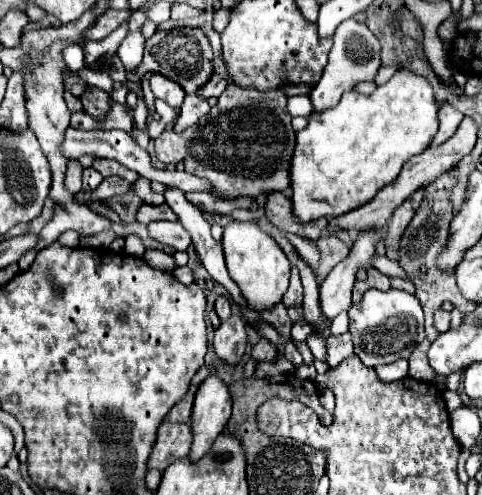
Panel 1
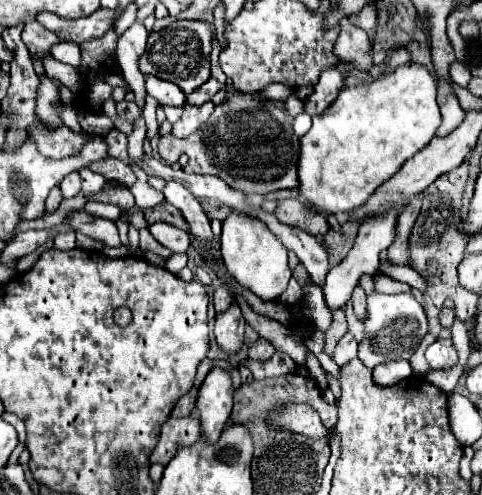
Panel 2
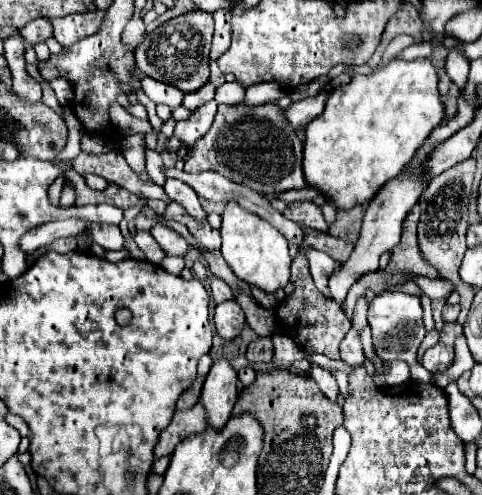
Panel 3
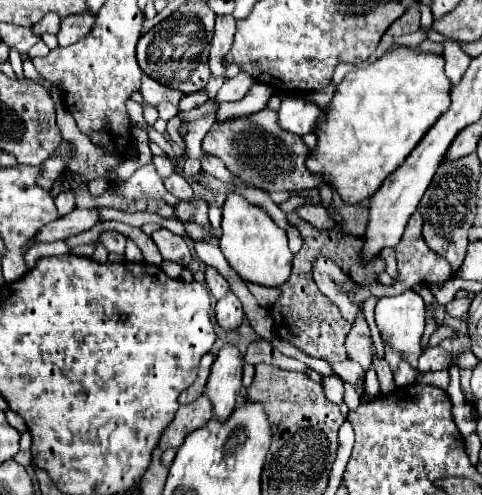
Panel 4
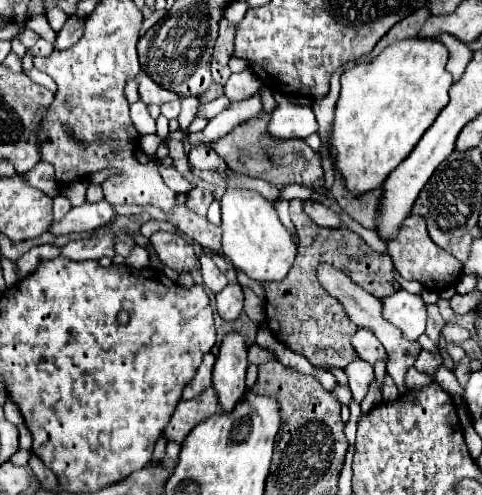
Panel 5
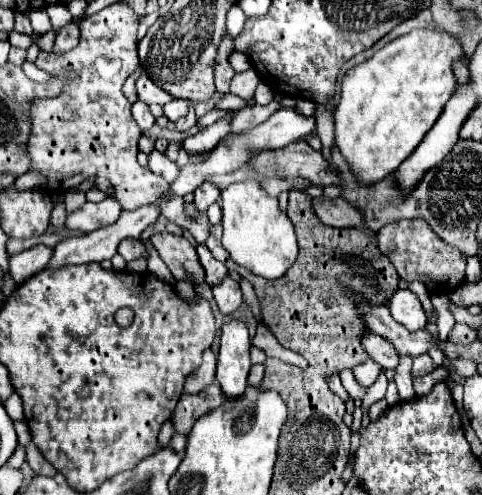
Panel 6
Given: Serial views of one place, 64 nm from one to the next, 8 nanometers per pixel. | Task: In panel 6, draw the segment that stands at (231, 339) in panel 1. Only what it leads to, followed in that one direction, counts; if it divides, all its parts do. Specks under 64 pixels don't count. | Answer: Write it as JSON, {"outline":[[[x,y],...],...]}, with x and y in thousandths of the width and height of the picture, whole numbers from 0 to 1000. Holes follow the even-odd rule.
{"outline":[[[469,558],[452,578],[444,578],[440,590],[444,590],[448,614],[461,634],[485,634],[502,614],[498,574],[490,566],[481,566],[477,558]]]}

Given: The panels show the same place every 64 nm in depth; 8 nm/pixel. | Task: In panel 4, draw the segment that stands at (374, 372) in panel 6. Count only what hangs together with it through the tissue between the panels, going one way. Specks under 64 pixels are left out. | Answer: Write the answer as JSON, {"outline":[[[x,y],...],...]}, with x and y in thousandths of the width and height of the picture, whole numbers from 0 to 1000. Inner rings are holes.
{"outline":[[[724,725],[701,731],[701,733],[687,733],[685,739],[689,741],[691,749],[697,758],[705,760],[712,770],[724,772],[743,788],[743,796],[747,796],[747,784],[743,784],[743,764],[751,760],[751,756],[759,756],[759,747],[747,739],[747,735],[739,735],[739,731],[726,731]]]}

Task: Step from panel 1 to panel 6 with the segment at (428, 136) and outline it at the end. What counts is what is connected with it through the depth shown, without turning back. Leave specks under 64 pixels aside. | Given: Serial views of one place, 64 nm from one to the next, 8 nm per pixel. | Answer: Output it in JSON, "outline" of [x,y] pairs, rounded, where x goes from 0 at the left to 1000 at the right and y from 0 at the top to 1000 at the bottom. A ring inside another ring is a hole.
{"outline":[[[855,61],[784,101],[759,125],[726,137],[705,174],[705,206],[697,214],[697,295],[726,331],[739,364],[755,376],[797,364],[855,311],[876,287],[884,267],[900,255],[917,218],[946,178],[946,154],[938,149],[938,125],[959,109],[959,93],[946,77],[913,61]]]}

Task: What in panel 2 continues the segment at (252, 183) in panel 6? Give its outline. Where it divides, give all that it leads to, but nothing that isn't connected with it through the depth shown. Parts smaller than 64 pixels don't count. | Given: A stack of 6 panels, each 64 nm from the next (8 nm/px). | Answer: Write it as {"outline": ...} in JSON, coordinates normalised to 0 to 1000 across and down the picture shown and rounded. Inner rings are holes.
{"outline":[[[481,428],[465,453],[461,453],[461,525],[477,558],[485,558],[498,578],[515,582],[523,594],[544,602],[548,610],[573,606],[598,578],[598,566],[606,558],[598,541],[598,505],[585,497],[585,489],[556,465],[556,457],[539,444],[519,444],[510,436],[494,436]]]}

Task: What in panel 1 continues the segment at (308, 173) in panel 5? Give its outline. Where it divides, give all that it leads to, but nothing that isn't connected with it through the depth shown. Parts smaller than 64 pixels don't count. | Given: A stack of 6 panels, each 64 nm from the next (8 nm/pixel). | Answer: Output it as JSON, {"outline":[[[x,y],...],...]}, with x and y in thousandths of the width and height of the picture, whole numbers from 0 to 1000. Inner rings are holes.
{"outline":[[[473,170],[473,178],[452,198],[452,210],[436,218],[432,234],[419,234],[398,259],[382,267],[340,263],[328,279],[320,279],[324,319],[340,331],[369,331],[382,327],[382,343],[398,347],[402,356],[427,360],[448,388],[465,388],[465,404],[490,404],[502,396],[531,400],[535,392],[564,388],[564,384],[598,384],[598,331],[606,303],[614,295],[614,267],[606,263],[606,234],[593,222],[593,186],[585,170],[573,182],[531,186],[527,178],[498,178],[494,170]]]}

